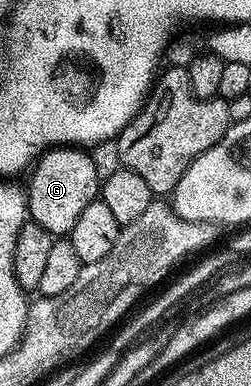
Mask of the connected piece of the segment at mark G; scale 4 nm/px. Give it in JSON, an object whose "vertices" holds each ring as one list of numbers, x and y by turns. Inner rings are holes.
{"vertices":[[50,147,50,148,47,148,45,152,43,152,41,156,39,156,37,160,33,162,32,168,29,170,29,173,31,172,30,185,27,184,25,186,26,208,28,210,29,220,35,221,36,223,40,223,40,227,44,227,44,231,53,233,55,238,58,238,58,239,65,238,72,231,72,227,76,227,76,219,80,219,80,215,84,215,84,207,88,207,88,203,92,203,99,196,100,173,98,177,98,165,86,153,89,153,89,152,87,152,87,150,82,147]]}

